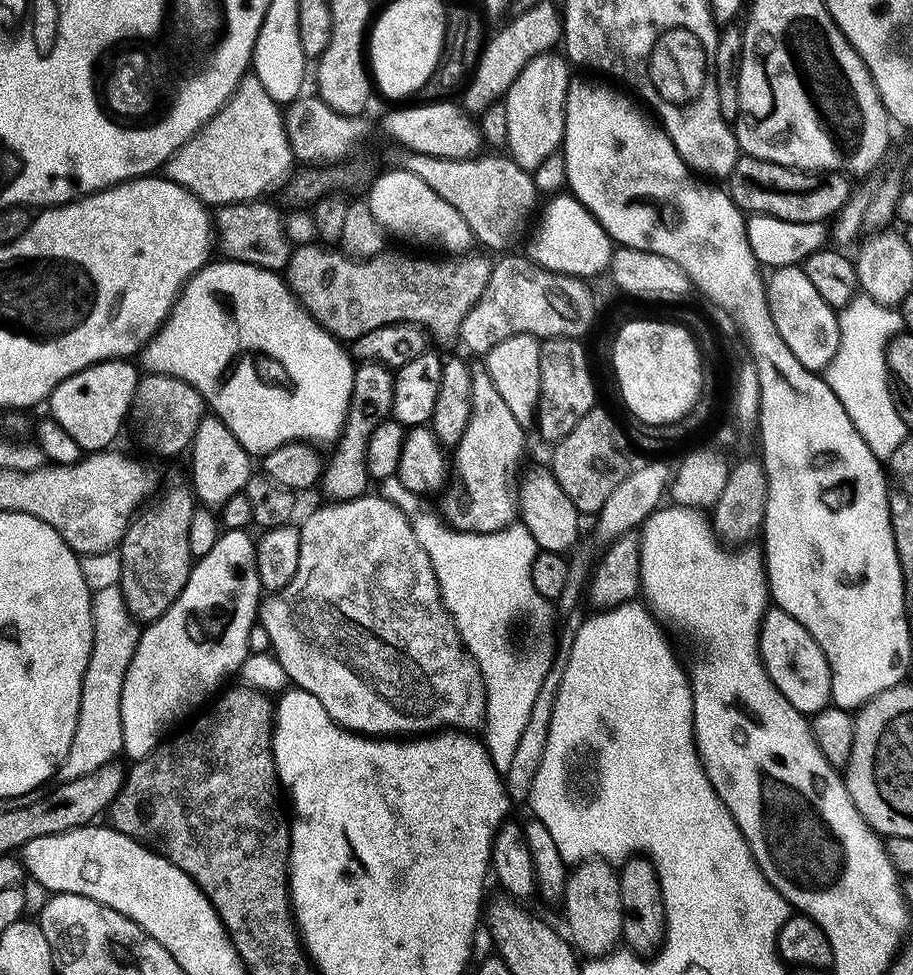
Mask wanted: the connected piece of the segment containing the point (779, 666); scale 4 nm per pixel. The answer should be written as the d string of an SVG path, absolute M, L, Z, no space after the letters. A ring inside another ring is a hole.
M779 610L765 611L758 629L758 651L769 680L797 710L815 714L829 707L832 671L828 669L828 659L824 657L818 642L814 642L804 625L799 624L793 616Z

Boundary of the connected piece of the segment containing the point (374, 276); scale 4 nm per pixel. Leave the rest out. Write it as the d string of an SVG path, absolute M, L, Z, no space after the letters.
M313 242L293 247L286 279L288 288L300 305L341 342L356 342L364 333L388 324L421 325L432 336L434 334L440 340L448 340L459 333L462 318L466 318L474 302L482 298L482 290L486 290L486 282L490 282L493 257L480 252L469 250L463 254L445 255L445 260L427 260L424 256L407 256L404 252L385 250L376 256L356 259L339 247Z

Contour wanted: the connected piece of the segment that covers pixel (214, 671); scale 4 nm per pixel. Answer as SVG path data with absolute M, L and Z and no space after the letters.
M228 530L217 535L210 552L193 563L180 597L159 620L151 621L145 627L148 629L139 633L124 685L120 687L125 757L133 756L131 759L136 762L151 757L161 743L160 735L179 716L198 707L223 676L235 673L247 659L248 639L262 602L257 545L247 534L244 530Z

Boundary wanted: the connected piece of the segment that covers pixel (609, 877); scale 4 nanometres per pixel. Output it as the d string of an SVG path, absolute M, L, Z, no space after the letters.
M595 858L581 863L575 870L576 873L573 871L567 877L562 895L568 928L572 931L571 943L585 957L606 956L621 943L624 934L624 907L617 869L611 863Z

